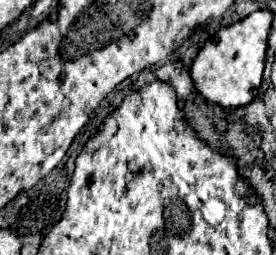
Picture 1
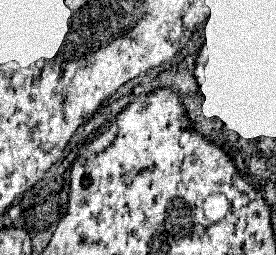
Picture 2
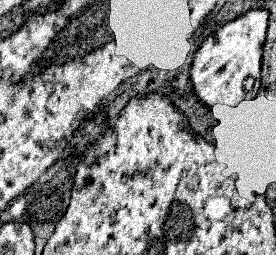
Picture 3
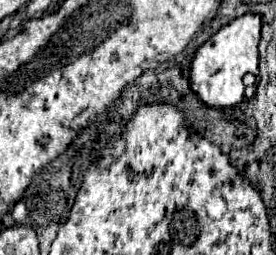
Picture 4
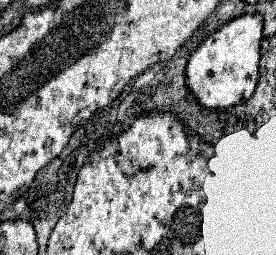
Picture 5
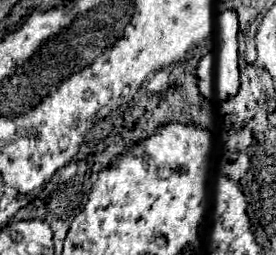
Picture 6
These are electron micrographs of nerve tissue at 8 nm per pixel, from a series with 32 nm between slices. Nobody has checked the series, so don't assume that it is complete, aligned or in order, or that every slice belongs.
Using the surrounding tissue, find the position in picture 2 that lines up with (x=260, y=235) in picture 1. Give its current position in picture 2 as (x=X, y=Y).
(x=265, y=228)

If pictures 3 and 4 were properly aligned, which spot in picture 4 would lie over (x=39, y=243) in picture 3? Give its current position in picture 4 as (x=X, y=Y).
(x=42, y=250)

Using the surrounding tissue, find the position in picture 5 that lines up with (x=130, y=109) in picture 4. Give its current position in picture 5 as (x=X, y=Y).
(x=128, y=107)

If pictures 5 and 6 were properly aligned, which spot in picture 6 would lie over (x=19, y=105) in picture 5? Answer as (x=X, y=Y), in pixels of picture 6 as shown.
(x=30, y=106)

